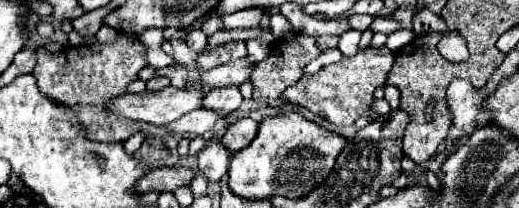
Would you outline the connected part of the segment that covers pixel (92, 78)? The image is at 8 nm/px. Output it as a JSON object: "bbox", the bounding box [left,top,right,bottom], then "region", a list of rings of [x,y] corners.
{"bbox":[33,33,219,143],"region":[[[119,33],[113,43],[93,43],[93,45],[79,45],[71,47],[67,51],[51,55],[43,47],[37,47],[37,67],[33,69],[33,75],[37,77],[39,91],[61,105],[71,107],[77,113],[77,121],[87,129],[87,135],[91,141],[105,141],[105,143],[123,143],[135,133],[145,133],[149,137],[163,137],[163,135],[183,135],[183,137],[199,137],[205,131],[213,129],[213,125],[219,121],[217,113],[195,109],[193,113],[187,113],[173,125],[145,125],[141,121],[131,121],[125,117],[115,117],[109,111],[105,111],[105,101],[111,97],[118,97],[127,93],[128,85],[138,79],[138,72],[146,67],[146,53],[142,43],[135,35]]]}

